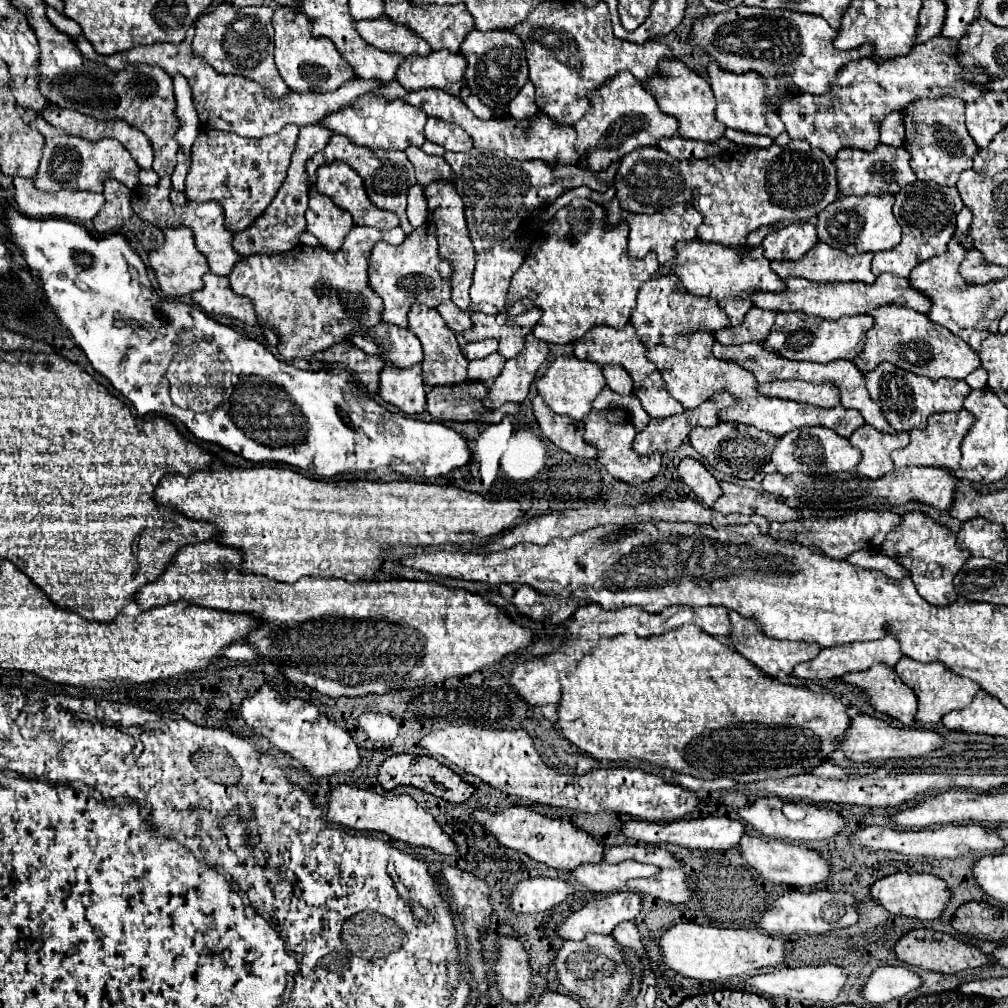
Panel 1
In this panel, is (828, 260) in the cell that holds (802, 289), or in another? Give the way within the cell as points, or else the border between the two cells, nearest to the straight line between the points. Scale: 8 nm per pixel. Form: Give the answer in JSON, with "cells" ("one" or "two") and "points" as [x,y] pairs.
{"cells":"two","points":[[785,279],[791,277],[800,277],[812,280],[812,282],[856,281],[874,283],[877,277]]}

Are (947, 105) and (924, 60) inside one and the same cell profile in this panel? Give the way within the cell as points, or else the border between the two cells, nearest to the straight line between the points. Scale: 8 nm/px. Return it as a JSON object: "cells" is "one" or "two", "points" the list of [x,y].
{"cells":"two","points":[[901,113],[908,104],[921,99],[957,96],[965,103]]}

